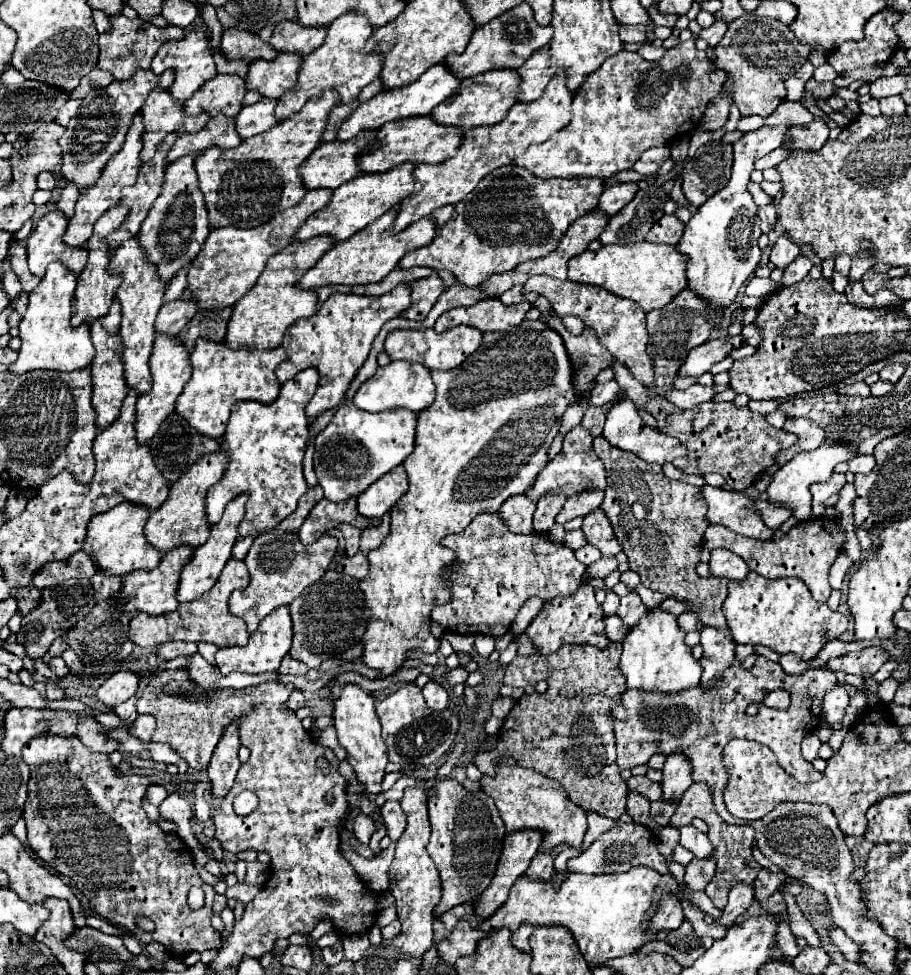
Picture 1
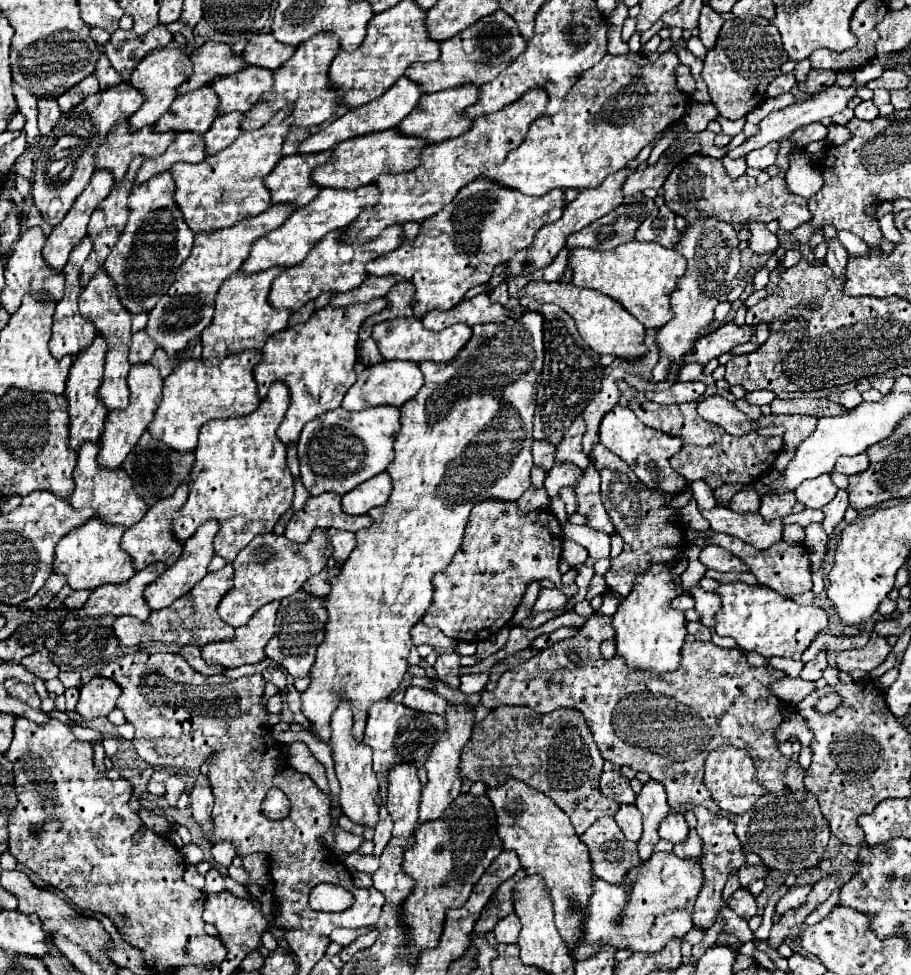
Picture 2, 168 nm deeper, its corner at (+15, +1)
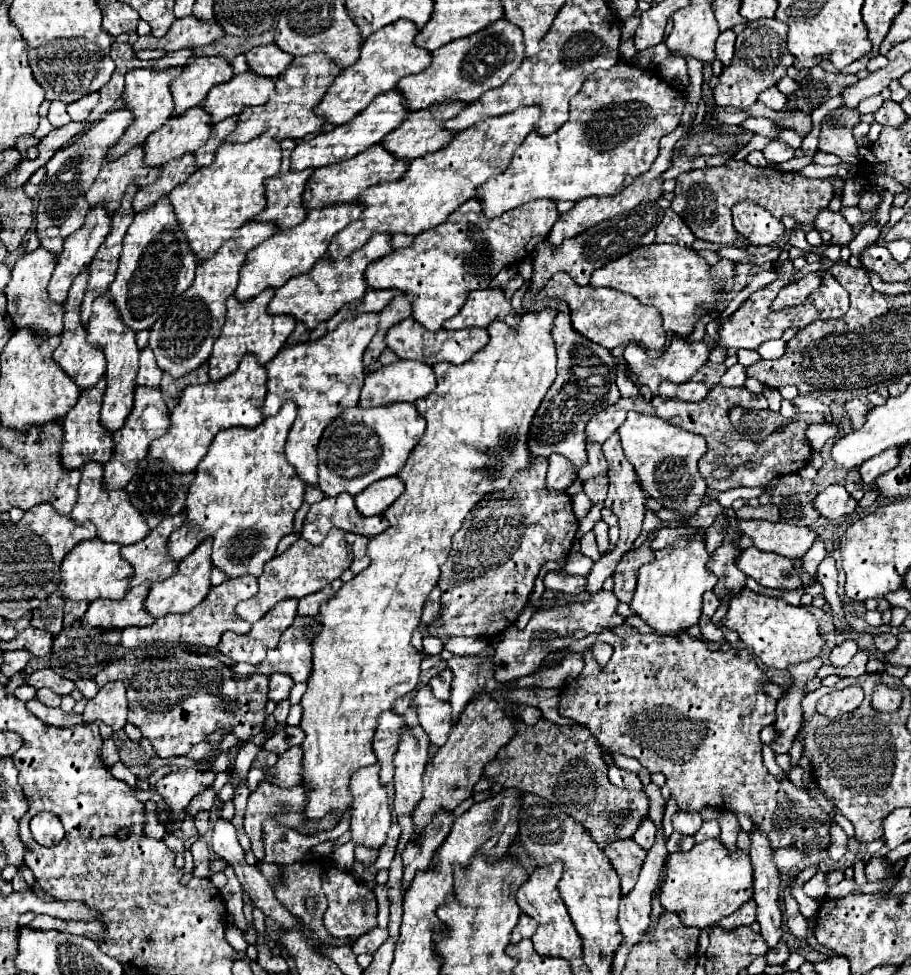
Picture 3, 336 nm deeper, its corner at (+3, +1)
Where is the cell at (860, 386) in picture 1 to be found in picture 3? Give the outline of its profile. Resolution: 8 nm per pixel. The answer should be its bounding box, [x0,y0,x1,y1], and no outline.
[843,396,873,426]

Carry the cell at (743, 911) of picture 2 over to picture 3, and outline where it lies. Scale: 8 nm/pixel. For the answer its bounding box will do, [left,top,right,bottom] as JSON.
[715,900,757,928]

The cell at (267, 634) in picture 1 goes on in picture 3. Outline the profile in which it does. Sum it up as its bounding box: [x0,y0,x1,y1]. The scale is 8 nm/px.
[217,600,297,664]

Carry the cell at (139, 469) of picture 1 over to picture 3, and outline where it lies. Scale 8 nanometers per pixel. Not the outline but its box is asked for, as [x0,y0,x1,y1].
[69,462,149,544]

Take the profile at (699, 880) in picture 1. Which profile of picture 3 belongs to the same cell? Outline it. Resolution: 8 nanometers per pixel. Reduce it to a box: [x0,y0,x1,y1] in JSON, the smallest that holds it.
[693,820,719,844]

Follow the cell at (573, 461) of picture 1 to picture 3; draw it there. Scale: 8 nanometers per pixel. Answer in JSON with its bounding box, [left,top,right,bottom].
[585,396,653,444]

